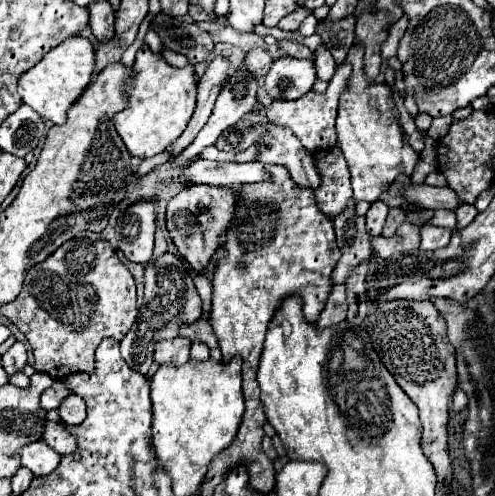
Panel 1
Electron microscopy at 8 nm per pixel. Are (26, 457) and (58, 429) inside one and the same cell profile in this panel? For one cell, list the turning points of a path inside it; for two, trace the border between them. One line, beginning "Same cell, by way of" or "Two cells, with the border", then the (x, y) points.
Two cells, with the border (42, 440), (44, 443), (46, 443), (46, 445), (49, 445), (52, 449), (54, 449), (54, 451), (56, 451), (56, 453), (59, 453), (61, 456)

